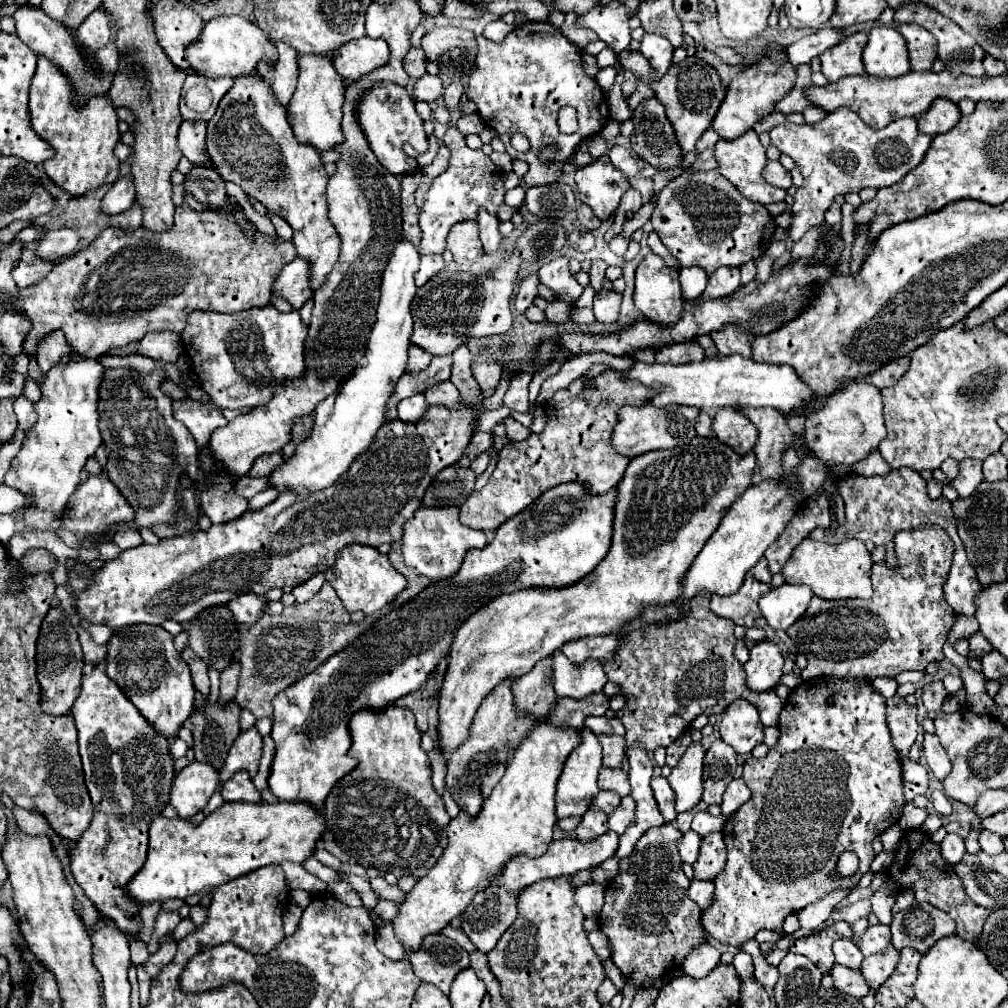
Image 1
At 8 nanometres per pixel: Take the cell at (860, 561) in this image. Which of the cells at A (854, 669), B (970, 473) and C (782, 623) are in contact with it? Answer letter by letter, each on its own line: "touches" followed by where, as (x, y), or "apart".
A: touches (852, 597)
B: apart
C: touches (802, 584)

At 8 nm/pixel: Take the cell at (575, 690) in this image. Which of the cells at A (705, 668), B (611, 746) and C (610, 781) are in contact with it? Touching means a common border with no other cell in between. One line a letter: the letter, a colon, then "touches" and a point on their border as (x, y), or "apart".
A: touches (603, 670)
B: apart
C: apart

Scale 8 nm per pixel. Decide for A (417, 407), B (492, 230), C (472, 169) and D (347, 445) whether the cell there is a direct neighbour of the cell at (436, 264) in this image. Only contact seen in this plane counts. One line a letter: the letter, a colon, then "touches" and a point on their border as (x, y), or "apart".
A: apart
B: apart
C: touches (431, 253)
D: touches (416, 271)

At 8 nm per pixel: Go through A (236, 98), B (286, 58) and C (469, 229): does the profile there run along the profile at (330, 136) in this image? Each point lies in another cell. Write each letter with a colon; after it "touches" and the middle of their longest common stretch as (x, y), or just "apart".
A: touches (296, 135)
B: touches (296, 79)
C: apart

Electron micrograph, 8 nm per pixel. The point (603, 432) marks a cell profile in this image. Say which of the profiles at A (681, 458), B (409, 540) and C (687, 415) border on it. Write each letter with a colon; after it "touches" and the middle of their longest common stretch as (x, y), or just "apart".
A: touches (623, 473)
B: touches (467, 525)
C: touches (615, 426)

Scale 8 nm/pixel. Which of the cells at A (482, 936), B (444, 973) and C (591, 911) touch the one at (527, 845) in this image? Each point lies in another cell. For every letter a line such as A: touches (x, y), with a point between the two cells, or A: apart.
A: touches (504, 871)
B: touches (422, 939)
C: apart

